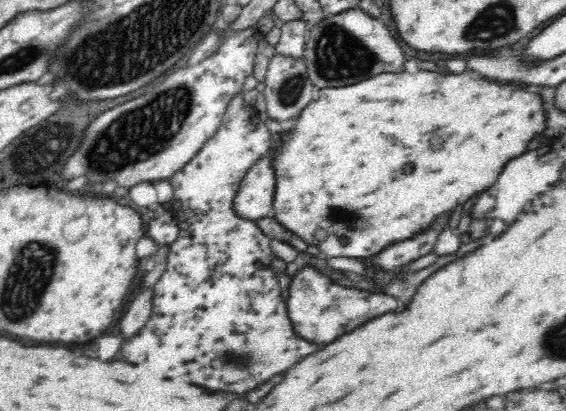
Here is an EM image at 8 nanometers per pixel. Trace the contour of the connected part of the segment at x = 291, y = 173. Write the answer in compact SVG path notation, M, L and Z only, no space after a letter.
M418 72L418 74L380 74L370 80L362 80L358 84L350 84L344 88L320 89L318 98L310 101L302 112L294 119L294 124L285 132L277 134L280 138L277 145L273 145L271 151L271 167L275 176L274 204L272 206L273 218L275 218L286 230L300 236L310 246L316 246L321 256L351 256L352 258L368 258L380 252L386 244L404 240L418 234L428 226L432 218L438 214L448 212L456 204L466 202L476 192L488 188L494 184L496 176L500 174L502 166L527 151L528 141L542 133L545 129L544 113L540 105L541 99L537 89L532 86L516 87L516 85L502 85L506 88L498 88L492 84L486 84L482 80L474 80L468 74L466 76L440 76L436 72Z

